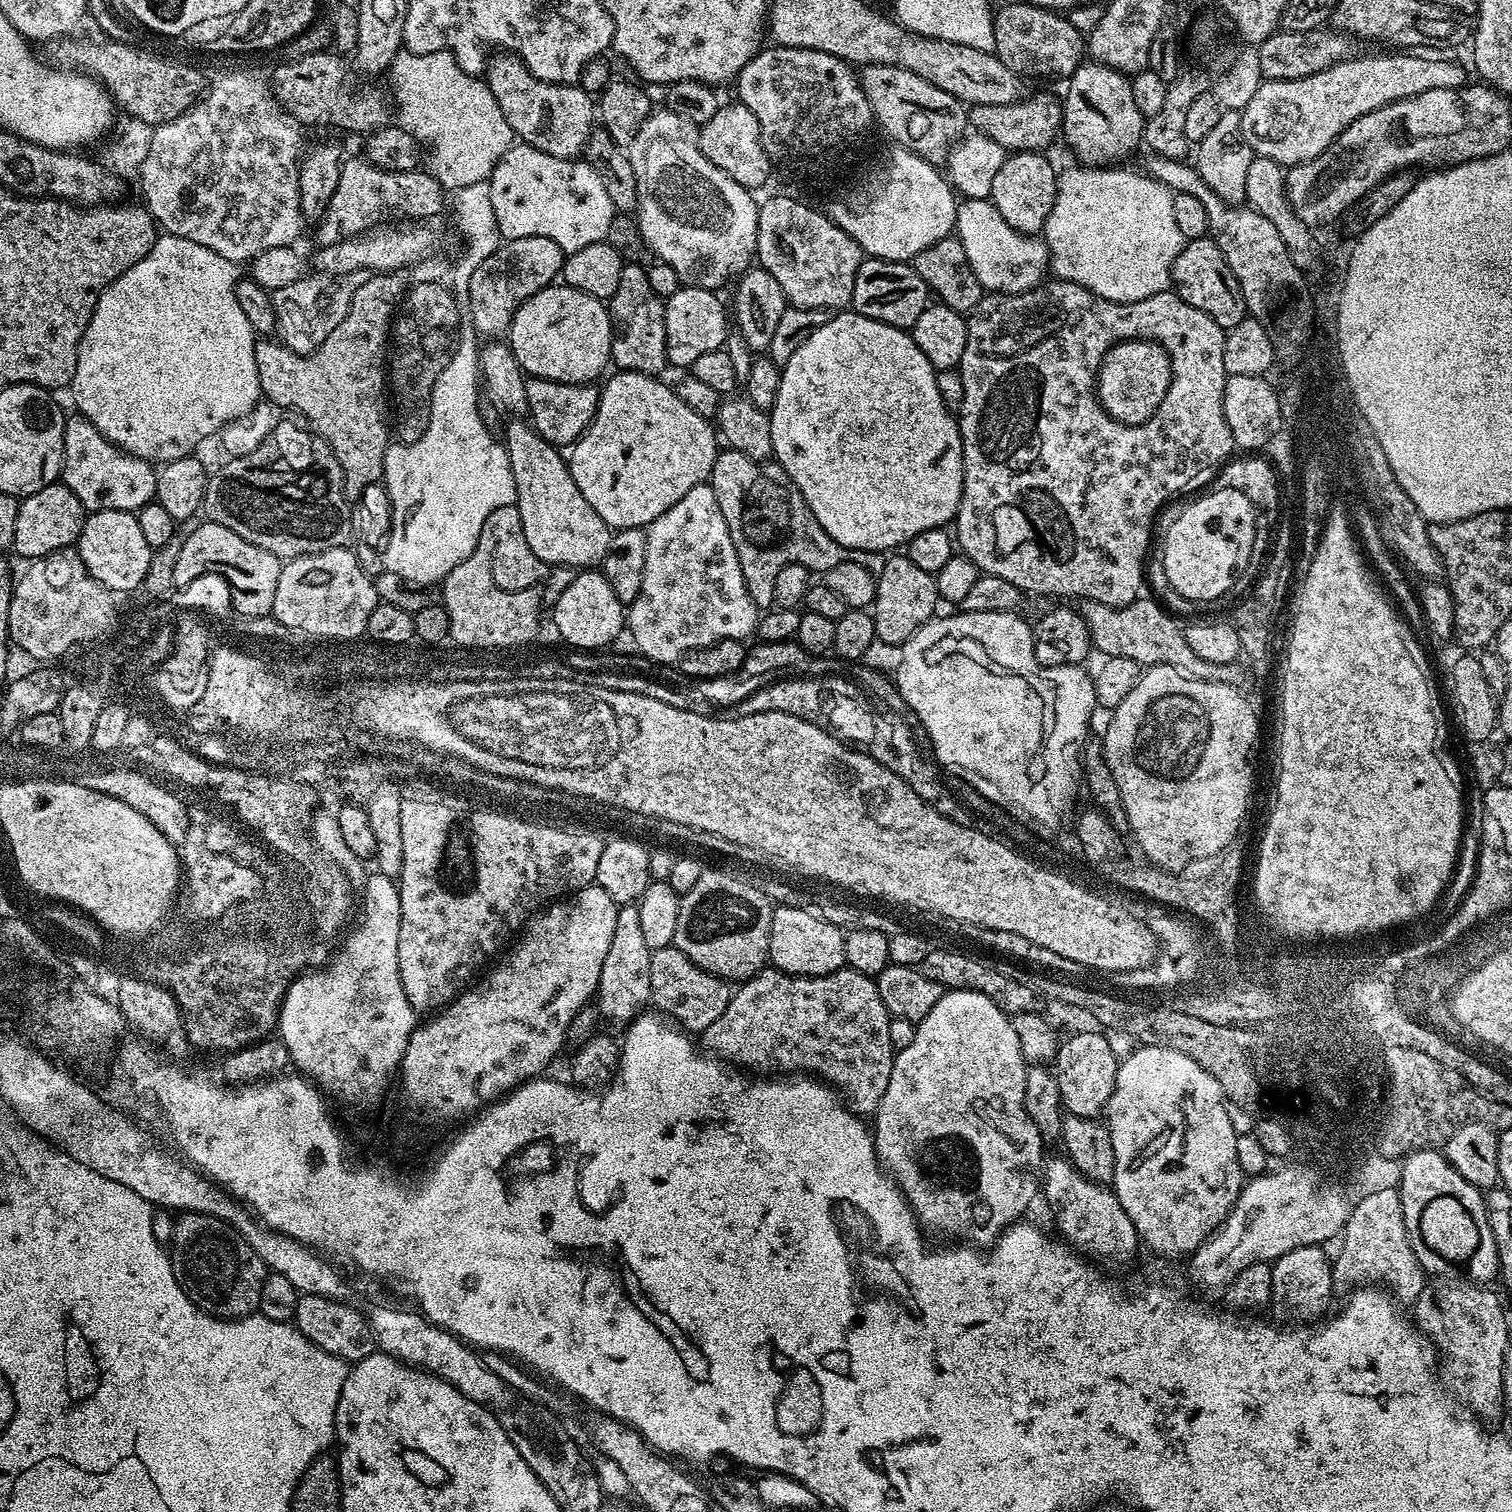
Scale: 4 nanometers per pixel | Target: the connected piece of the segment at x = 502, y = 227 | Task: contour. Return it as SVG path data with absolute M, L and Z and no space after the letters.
M522 142L508 149L503 160L496 164L488 181L497 226L503 239L550 238L567 254L577 252L584 246L603 243L609 237L607 234L613 218L616 218L616 211L601 176L586 160L554 158L553 155Z

